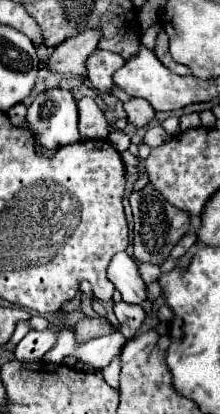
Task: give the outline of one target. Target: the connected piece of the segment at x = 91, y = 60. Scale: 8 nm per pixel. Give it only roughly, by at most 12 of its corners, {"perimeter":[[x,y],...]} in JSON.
{"perimeter":[[95,49],[87,57],[87,79],[103,93],[125,63],[121,55]]}

